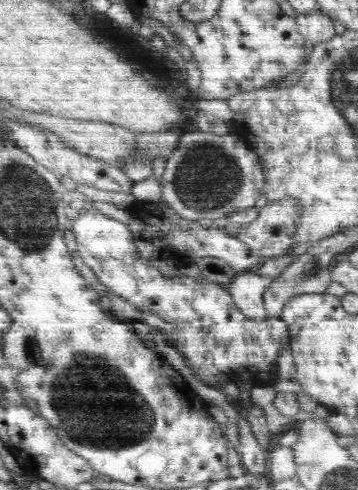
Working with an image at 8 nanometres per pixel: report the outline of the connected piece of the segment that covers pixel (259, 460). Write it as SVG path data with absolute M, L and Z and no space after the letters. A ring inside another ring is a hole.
M240 418L238 427L242 466L246 472L252 474L268 474L266 472L268 455L263 448L260 448L257 438L252 432L251 424L246 419Z

